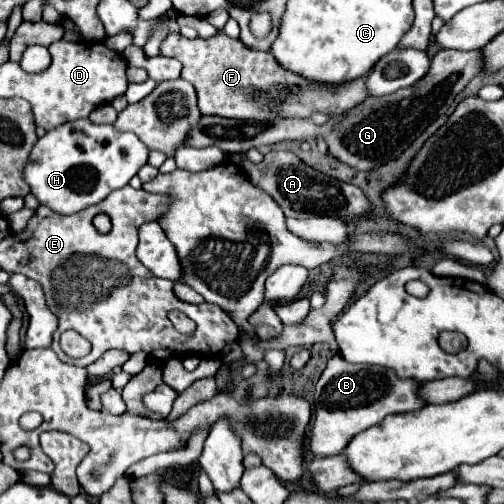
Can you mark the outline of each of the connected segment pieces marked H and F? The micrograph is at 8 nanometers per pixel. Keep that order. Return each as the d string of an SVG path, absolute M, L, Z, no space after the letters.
M83 117L63 123L37 139L23 169L23 179L41 205L59 215L73 215L125 187L147 163L147 155L149 149L137 135L119 131L113 125L97 125Z
M217 31L209 39L185 39L179 33L169 35L161 45L161 55L175 57L183 63L181 77L195 85L199 107L203 115L221 115L227 119L255 119L265 121L273 115L287 119L311 119L313 113L325 113L329 117L343 117L347 111L363 103L371 93L367 87L367 75L349 83L317 83L303 79L281 67L271 53L245 51L239 39Z

